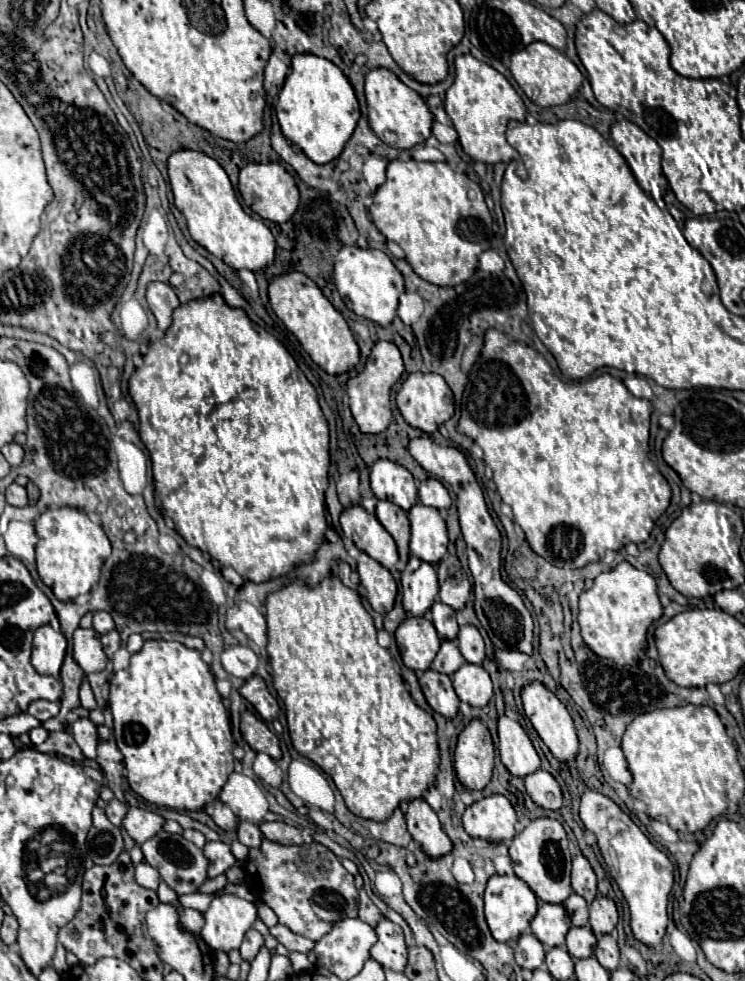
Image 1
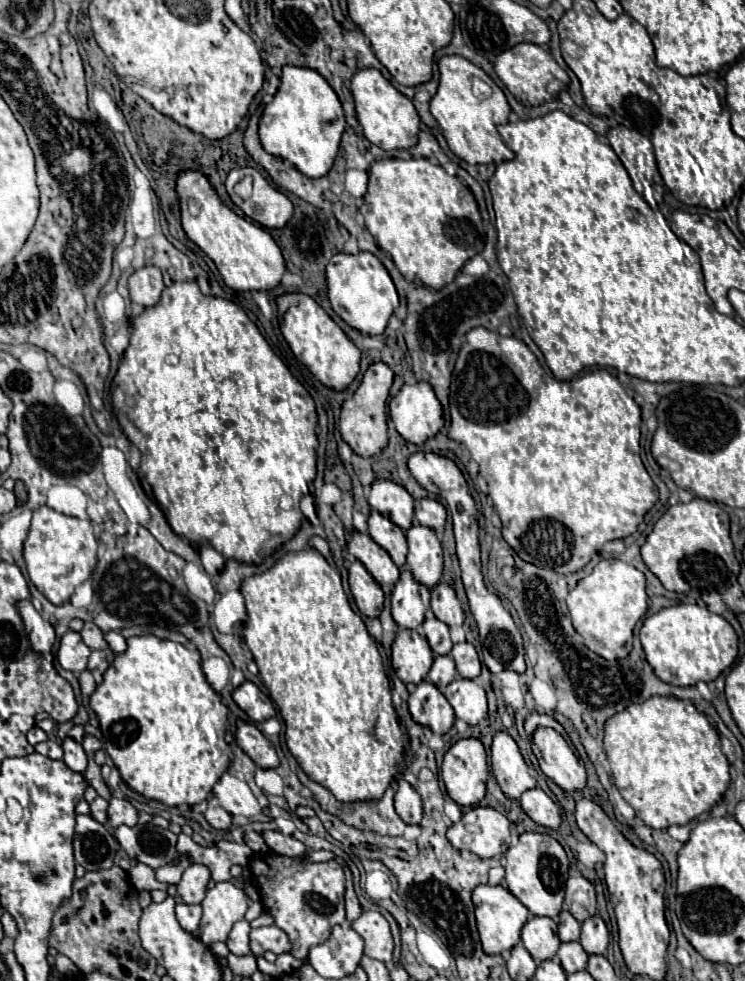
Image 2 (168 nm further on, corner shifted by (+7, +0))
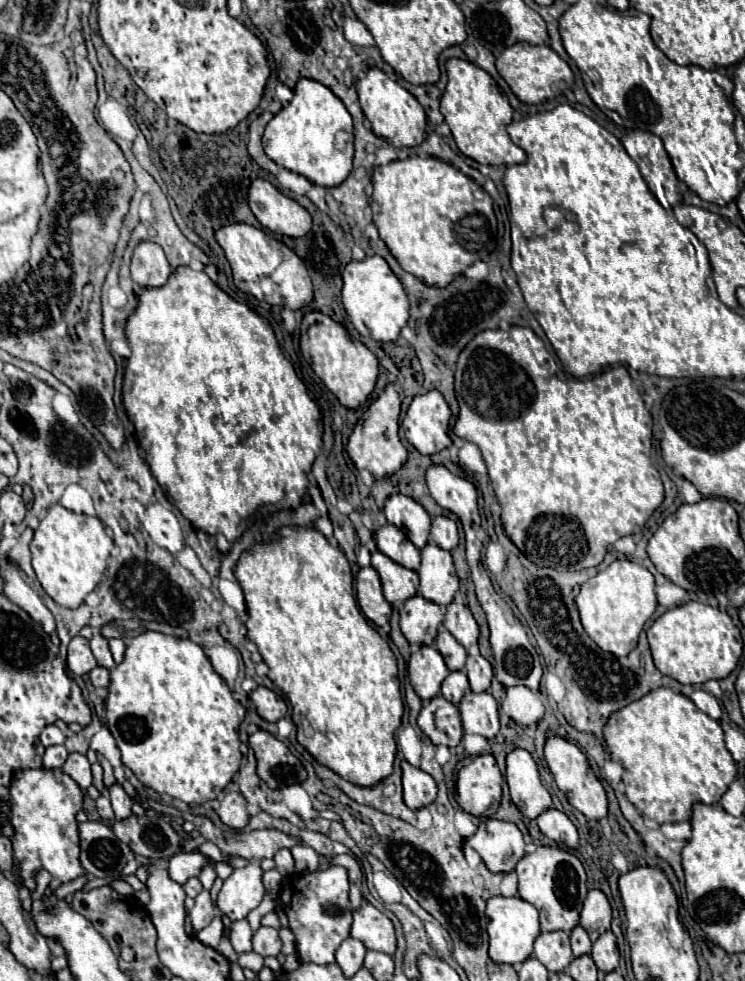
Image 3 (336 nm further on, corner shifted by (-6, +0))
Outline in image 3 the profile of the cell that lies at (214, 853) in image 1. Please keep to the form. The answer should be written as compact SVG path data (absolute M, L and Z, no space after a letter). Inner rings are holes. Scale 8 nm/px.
M203 889L203 891L195 897L195 907L191 909L189 917L191 917L191 923L193 923L193 927L195 927L195 933L197 933L199 929L203 929L205 925L211 923L211 919L215 917L215 907L213 907L213 901L211 901L209 891Z

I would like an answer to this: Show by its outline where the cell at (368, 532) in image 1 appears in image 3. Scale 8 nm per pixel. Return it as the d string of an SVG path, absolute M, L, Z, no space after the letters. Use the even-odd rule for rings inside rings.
M375 551L371 555L371 565L381 577L383 583L383 595L389 603L405 601L417 593L419 587L419 575L417 571L411 571L395 561L391 561L381 551Z

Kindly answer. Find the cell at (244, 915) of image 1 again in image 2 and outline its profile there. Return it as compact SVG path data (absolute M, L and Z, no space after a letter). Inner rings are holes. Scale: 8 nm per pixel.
M230 881L216 883L212 889L208 889L206 899L202 901L202 941L206 945L216 941L226 941L232 925L240 919L244 919L248 911L248 897L244 889L236 887Z

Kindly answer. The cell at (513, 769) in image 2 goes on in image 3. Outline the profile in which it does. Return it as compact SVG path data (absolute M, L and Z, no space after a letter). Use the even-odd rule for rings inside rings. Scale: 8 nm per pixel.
M515 747L507 755L507 785L511 791L511 801L519 807L519 811L531 819L535 819L541 811L553 805L549 791L541 783L537 763L531 753Z

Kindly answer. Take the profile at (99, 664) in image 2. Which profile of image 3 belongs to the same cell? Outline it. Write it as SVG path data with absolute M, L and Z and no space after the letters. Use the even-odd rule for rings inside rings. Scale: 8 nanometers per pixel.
M95 667L95 669L89 673L89 677L91 677L91 683L93 683L97 689L109 685L109 671L107 671L105 667Z

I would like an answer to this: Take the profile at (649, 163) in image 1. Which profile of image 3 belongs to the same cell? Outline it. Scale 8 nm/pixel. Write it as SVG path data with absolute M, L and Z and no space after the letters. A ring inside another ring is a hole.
M634 129L622 139L622 144L627 153L636 153L641 175L662 207L667 210L679 205L679 180L661 137Z

